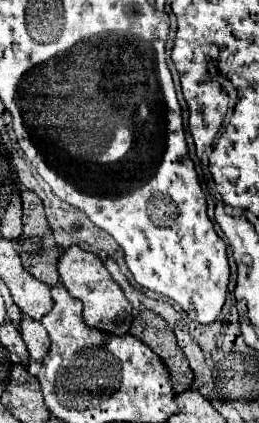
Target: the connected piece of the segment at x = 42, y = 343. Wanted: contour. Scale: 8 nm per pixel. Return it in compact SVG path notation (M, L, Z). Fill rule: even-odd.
M23 318L21 334L23 334L23 340L27 344L31 358L41 362L45 358L45 354L49 352L49 334L43 328L43 324L37 320L31 320L31 318Z

